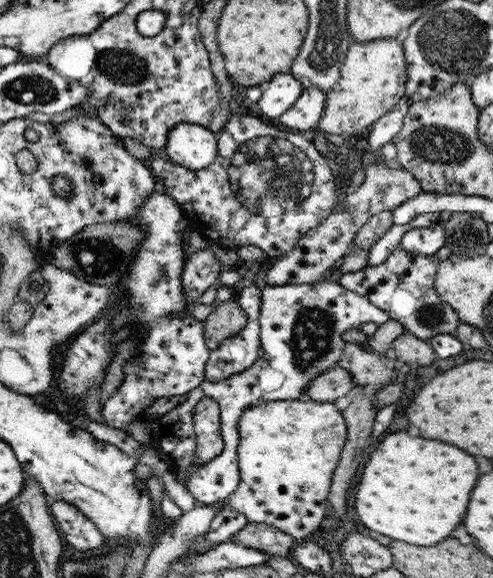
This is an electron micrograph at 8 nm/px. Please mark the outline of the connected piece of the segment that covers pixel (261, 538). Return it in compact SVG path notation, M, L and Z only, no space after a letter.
M248 522L230 542L243 548L255 548L273 556L289 557L297 541L289 534L265 523Z

